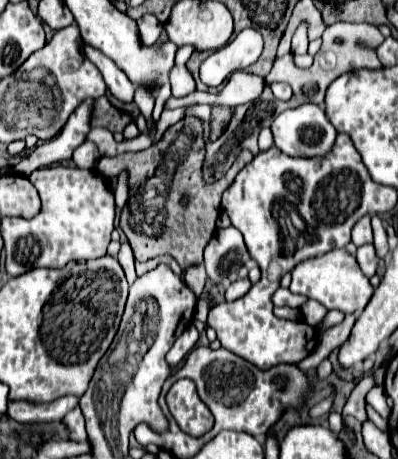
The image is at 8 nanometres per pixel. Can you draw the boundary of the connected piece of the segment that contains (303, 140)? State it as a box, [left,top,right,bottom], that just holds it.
[271,103,335,157]

